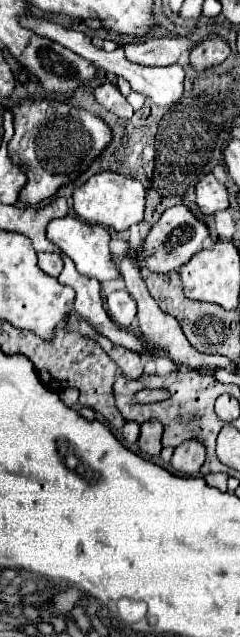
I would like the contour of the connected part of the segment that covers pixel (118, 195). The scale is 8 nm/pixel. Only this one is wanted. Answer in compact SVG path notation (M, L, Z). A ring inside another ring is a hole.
M99 172L91 176L85 184L75 186L73 210L79 218L83 218L89 224L99 224L105 228L115 228L115 230L127 230L129 226L139 224L143 220L145 188L135 178L127 178L113 172Z

